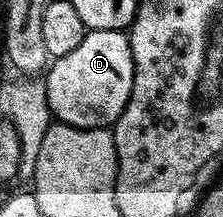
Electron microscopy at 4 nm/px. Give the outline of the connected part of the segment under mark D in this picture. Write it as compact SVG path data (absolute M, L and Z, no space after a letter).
M120 29L88 30L83 43L71 55L56 58L48 66L43 82L46 103L60 124L79 129L109 129L117 124L127 99L131 99L133 56L128 36Z

